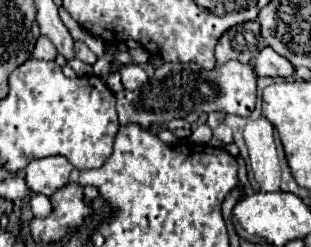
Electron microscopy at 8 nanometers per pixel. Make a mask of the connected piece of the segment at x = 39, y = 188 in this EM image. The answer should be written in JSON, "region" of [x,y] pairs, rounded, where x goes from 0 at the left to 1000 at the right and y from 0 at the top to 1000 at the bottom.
{"region":[[[151,632],[106,648],[80,680],[80,737],[100,777],[164,794],[190,761],[222,745],[222,696],[235,688],[228,656],[209,632]]]}

